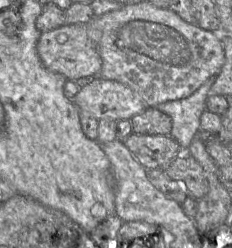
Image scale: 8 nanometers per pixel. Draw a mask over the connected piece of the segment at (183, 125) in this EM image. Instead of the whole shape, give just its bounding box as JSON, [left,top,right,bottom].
[154,76,216,151]

